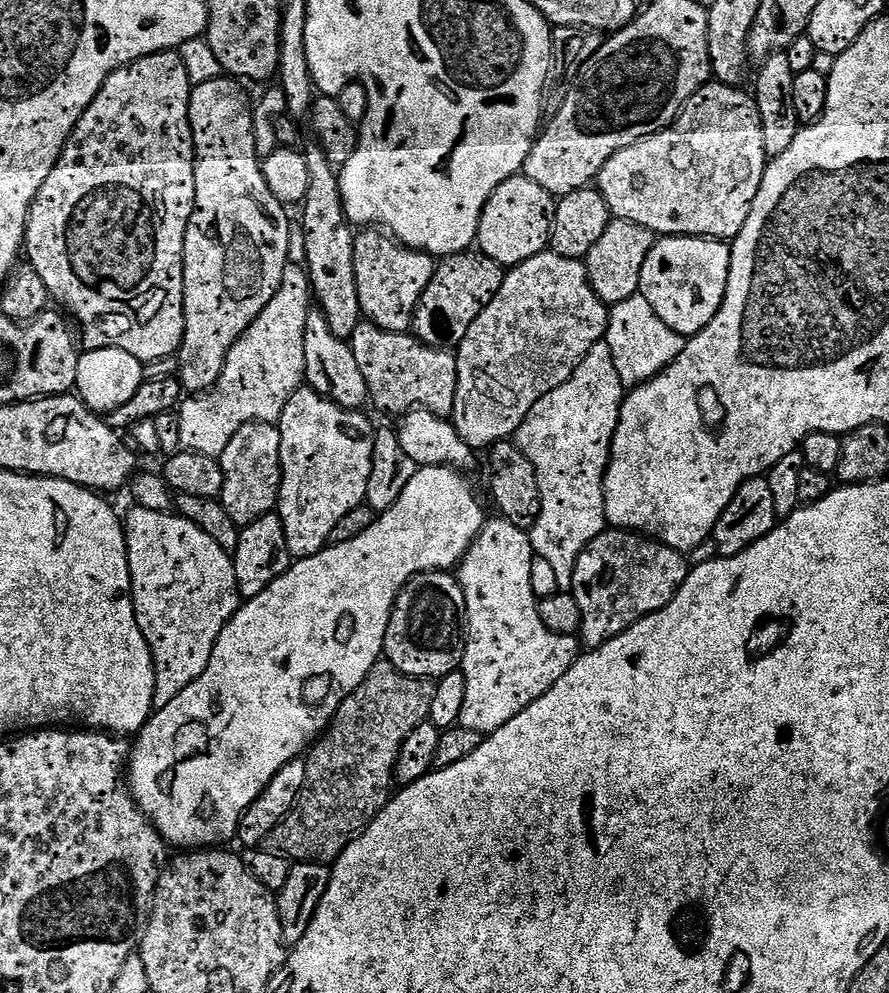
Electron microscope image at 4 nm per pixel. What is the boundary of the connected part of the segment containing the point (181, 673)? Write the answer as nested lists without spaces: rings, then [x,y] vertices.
[[[132,506],[122,523],[130,562],[134,614],[154,658],[154,709],[158,709],[174,702],[174,698],[178,698],[178,694],[194,682],[194,678],[204,673],[210,654],[214,654],[214,642],[218,642],[218,634],[222,634],[230,618],[239,610],[242,597],[238,590],[238,578],[234,578],[230,553],[214,542],[206,530],[200,529],[186,517]]]

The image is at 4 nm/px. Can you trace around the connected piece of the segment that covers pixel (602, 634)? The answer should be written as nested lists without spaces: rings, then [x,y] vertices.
[[[609,527],[578,558],[574,566],[574,582],[571,594],[578,602],[578,610],[582,610],[582,626],[578,633],[585,649],[601,648],[618,634],[630,630],[642,618],[660,612],[678,594],[678,590],[686,582],[690,571],[689,557],[683,552],[666,546],[651,536],[641,536],[638,532],[626,532],[622,528]]]

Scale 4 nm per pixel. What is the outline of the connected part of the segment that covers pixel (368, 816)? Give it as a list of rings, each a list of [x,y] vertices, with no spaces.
[[[380,659],[380,661],[370,670],[370,674],[366,674],[366,678],[360,685],[345,698],[342,702],[342,706],[338,706],[338,710],[332,716],[331,724],[328,725],[323,735],[311,745],[310,751],[306,756],[308,762],[308,765],[306,766],[306,786],[302,790],[302,794],[298,798],[294,810],[290,810],[290,814],[272,832],[270,837],[271,847],[275,849],[275,851],[281,852],[283,856],[287,856],[288,859],[293,862],[299,862],[301,864],[314,862],[315,864],[326,864],[329,866],[335,864],[337,858],[346,850],[346,846],[350,846],[352,840],[356,839],[361,832],[366,831],[370,826],[372,819],[387,806],[390,799],[390,793],[394,788],[396,763],[400,757],[402,742],[406,742],[406,738],[410,738],[410,734],[414,734],[414,730],[419,724],[425,723],[425,721],[428,720],[430,705],[434,703],[435,693],[436,685],[431,679],[418,676],[407,676],[406,674],[402,674],[402,670],[398,670],[393,666],[388,659]]]

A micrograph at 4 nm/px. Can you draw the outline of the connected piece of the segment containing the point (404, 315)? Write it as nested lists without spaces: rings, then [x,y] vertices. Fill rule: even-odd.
[[[357,231],[354,242],[354,282],[358,282],[358,306],[363,319],[387,332],[408,332],[416,316],[416,307],[434,278],[436,265],[437,261],[427,252],[407,248],[383,231]]]

